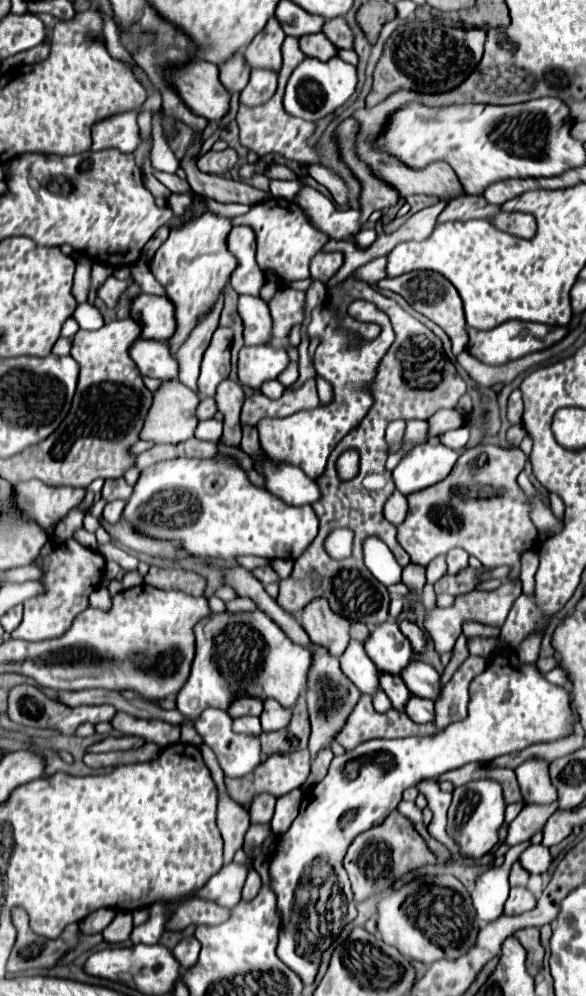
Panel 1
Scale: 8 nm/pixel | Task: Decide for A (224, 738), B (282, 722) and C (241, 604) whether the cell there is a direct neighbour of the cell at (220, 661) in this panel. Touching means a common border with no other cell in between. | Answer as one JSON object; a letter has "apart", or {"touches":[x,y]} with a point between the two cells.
{"A":{"touches":[208,707]},"B":{"touches":[277,702]},"C":{"touches":[242,611]}}

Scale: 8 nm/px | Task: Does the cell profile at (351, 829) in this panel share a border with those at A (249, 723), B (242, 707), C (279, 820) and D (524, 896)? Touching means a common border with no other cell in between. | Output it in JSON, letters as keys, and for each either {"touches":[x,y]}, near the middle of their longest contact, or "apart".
{"A":"apart","B":"apart","C":{"touches":[295,817]},"D":"apart"}

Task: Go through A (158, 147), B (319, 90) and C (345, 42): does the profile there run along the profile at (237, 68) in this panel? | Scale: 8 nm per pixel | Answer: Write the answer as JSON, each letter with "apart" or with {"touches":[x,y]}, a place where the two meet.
{"A":"apart","B":"apart","C":"apart"}

